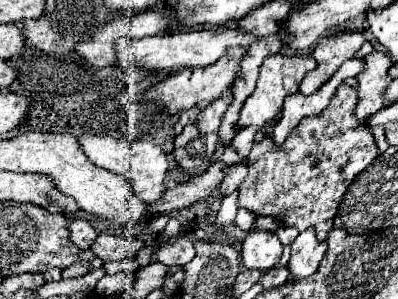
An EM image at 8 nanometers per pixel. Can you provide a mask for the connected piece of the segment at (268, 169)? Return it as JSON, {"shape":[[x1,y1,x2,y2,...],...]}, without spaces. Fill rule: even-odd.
{"shape":[[340,85,330,105,320,115,304,117,284,143,274,143,270,135,254,143,248,155,250,175,238,187,238,207,258,217,270,215,298,231,314,227,318,241,326,241,350,181,380,155,372,131,354,117,354,105,356,91,350,85]]}

